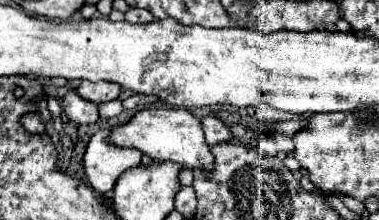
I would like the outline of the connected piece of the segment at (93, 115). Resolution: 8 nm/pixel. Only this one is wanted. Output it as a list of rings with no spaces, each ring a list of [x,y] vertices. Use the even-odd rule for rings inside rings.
[[[69,91],[65,97],[63,97],[63,111],[67,115],[67,119],[81,127],[81,125],[93,125],[99,121],[99,111],[97,111],[97,105],[91,103],[91,101],[85,101],[81,99],[75,91]]]

